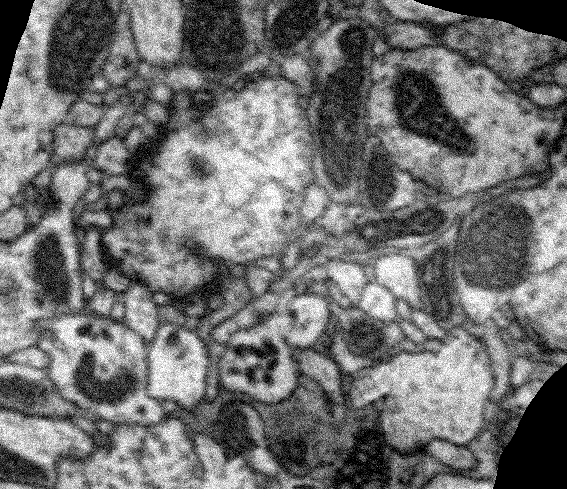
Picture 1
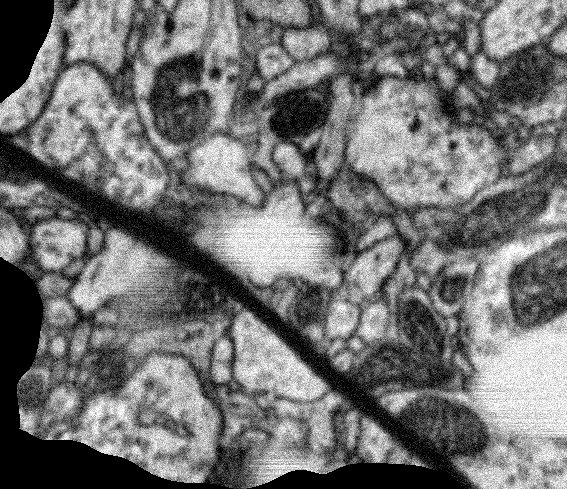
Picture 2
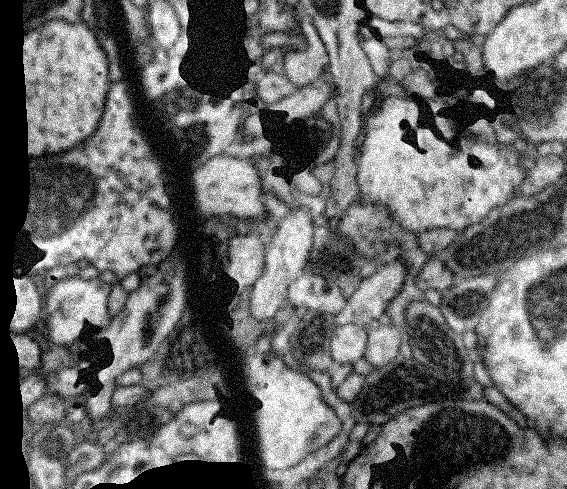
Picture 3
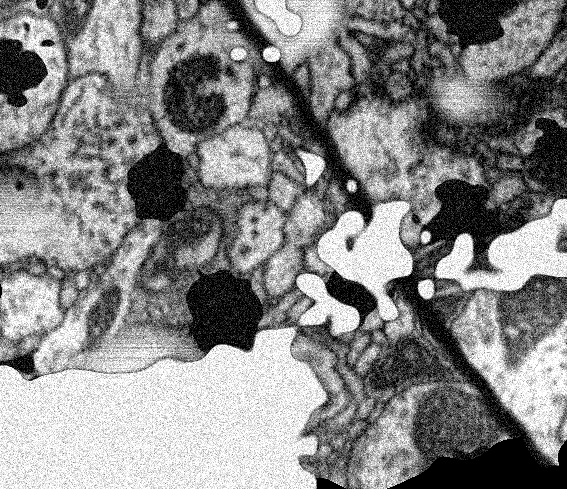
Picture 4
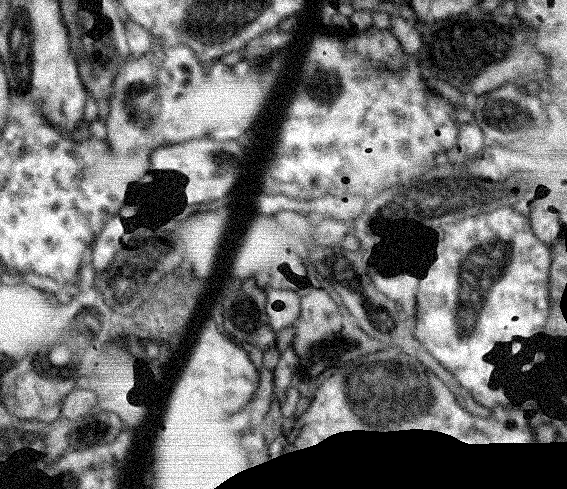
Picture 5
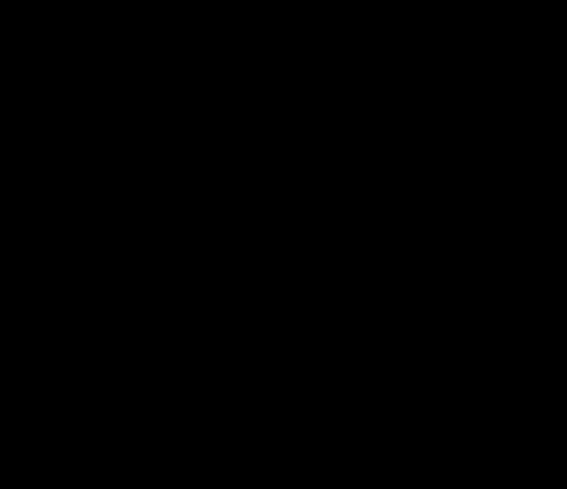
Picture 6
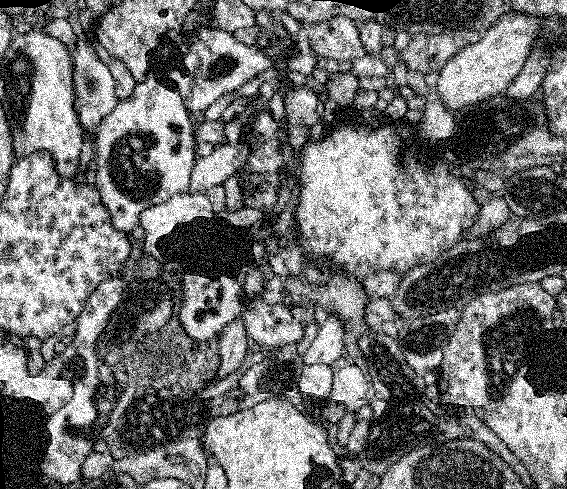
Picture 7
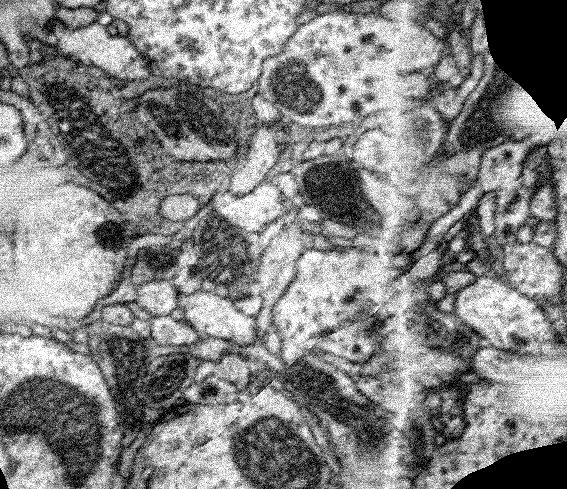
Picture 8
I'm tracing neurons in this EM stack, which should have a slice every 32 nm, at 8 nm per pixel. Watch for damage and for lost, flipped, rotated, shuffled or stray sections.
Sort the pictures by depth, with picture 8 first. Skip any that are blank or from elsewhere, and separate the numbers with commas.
8, 2, 3, 4, 7, 1, 5

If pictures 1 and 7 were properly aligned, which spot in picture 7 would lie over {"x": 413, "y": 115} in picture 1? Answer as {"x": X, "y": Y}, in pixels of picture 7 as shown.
{"x": 500, "y": 342}

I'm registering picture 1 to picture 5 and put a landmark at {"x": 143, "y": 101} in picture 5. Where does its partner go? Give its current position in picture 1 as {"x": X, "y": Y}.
{"x": 98, "y": 380}

